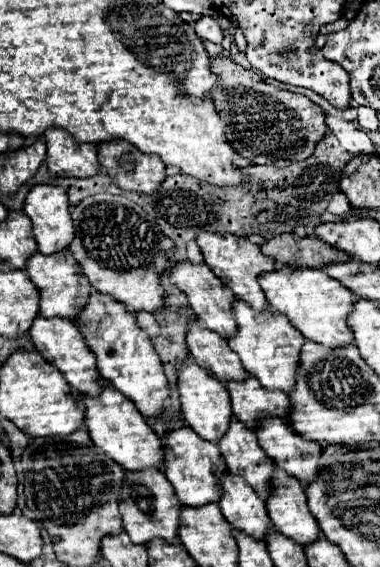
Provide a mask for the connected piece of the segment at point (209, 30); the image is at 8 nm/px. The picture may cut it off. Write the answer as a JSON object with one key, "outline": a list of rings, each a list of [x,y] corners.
{"outline":[[[201,17],[201,19],[195,23],[195,33],[197,33],[201,39],[213,41],[213,43],[221,43],[221,41],[223,41],[223,31],[221,31],[221,27],[217,25],[217,21],[215,21],[213,17]]]}

